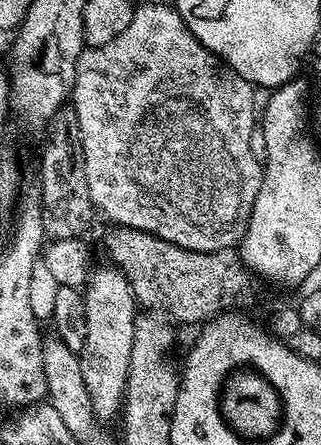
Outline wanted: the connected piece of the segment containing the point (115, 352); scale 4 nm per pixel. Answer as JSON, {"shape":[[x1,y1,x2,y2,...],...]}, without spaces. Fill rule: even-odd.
{"shape":[[117,267,109,269,94,268,89,280,83,286,85,310,87,311,87,335,83,338,83,351,79,354,83,369,83,383,87,385,87,395,91,399,91,407,95,411,98,422,106,423,113,416,116,418,122,410,125,400,125,384,127,371,131,367,131,347,133,346,133,328,139,312,139,304,133,297,128,279]]}

